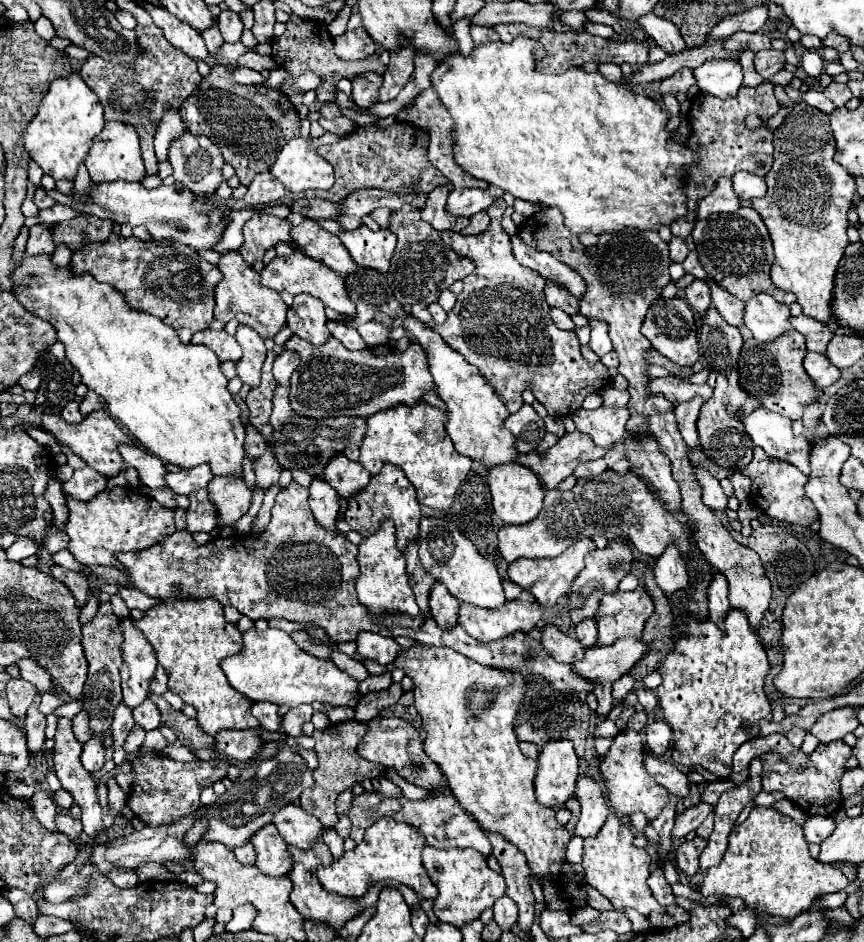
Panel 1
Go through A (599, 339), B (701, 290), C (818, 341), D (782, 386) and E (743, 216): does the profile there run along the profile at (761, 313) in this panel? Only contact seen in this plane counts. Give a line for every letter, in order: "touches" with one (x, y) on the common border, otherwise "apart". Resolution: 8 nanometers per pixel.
A: apart
B: apart
C: touches (790, 323)
D: touches (772, 340)
E: touches (770, 295)

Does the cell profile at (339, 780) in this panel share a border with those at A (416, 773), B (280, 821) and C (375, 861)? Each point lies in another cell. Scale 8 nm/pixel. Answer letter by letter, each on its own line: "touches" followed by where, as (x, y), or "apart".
A: touches (363, 756)
B: touches (311, 814)
C: apart

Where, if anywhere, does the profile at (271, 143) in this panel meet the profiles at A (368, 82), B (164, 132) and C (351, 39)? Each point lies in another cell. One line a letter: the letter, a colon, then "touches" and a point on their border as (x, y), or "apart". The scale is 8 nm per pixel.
A: apart
B: touches (181, 118)
C: apart

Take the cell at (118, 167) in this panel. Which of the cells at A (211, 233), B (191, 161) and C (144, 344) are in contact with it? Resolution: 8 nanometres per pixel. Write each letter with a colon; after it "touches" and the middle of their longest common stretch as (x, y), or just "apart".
A: touches (115, 181)
B: apart
C: apart

